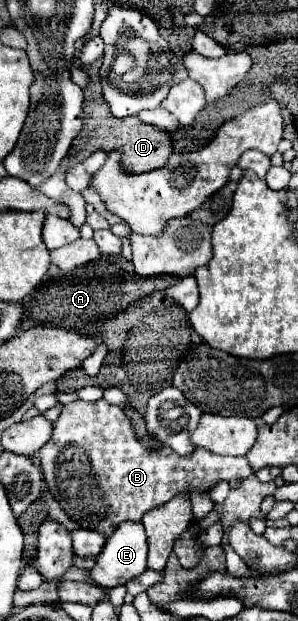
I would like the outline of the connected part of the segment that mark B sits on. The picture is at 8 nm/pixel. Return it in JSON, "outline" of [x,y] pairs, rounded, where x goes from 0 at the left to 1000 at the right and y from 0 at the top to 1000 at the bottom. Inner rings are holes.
{"outline":[[[352,643],[218,652],[178,681],[171,707],[131,723],[131,746],[164,791],[232,833],[359,865],[399,842],[466,839],[487,823],[560,810],[634,784],[695,791],[742,771],[822,771],[849,762],[822,736],[748,736],[654,723],[634,739],[614,739],[574,723],[507,726],[460,710],[419,662]]]}

